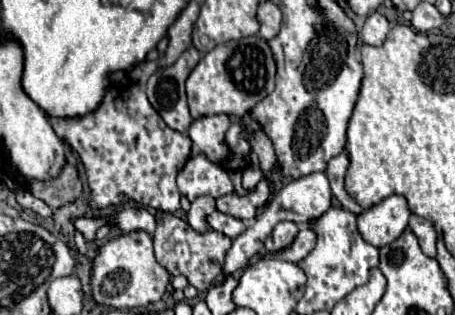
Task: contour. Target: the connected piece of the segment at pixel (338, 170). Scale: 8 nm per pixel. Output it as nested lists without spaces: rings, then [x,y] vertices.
[[[340,153],[336,157],[332,157],[328,161],[328,167],[326,167],[326,175],[328,175],[328,181],[330,181],[330,189],[332,189],[332,195],[342,203],[344,209],[352,211],[352,213],[360,213],[364,211],[344,189],[344,175],[346,175],[346,169],[350,165],[350,159],[348,159],[348,153]]]

